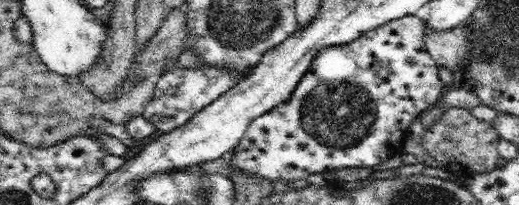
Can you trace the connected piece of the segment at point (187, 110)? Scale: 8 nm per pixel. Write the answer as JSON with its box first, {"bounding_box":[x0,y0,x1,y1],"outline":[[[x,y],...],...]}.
{"bounding_box":[142,65,241,131],"outline":[[[197,65],[189,69],[175,67],[173,71],[162,75],[157,81],[154,97],[146,105],[142,117],[150,121],[156,130],[172,131],[172,129],[176,129],[176,127],[190,121],[190,118],[194,117],[195,113],[202,111],[204,107],[218,100],[218,97],[233,89],[241,78],[238,71],[220,69],[216,65],[214,67],[211,67],[211,65],[208,65],[208,67]]]}

